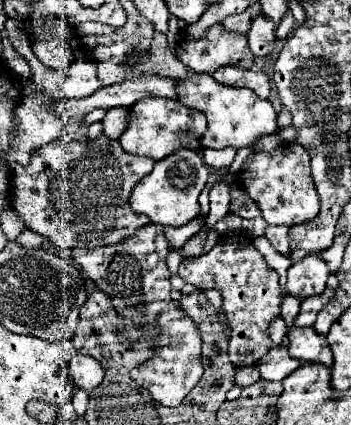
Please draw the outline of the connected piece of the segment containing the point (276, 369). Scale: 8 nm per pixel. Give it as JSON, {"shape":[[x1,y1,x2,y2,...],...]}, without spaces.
{"shape":[[279,345,269,349,265,359,257,365,261,371,261,379,265,381,283,381,287,375,291,375,295,369,299,369,303,363,289,357,287,347]]}

